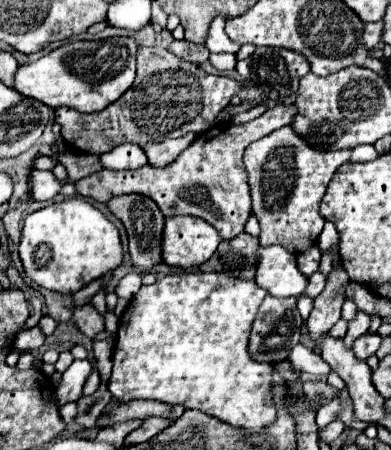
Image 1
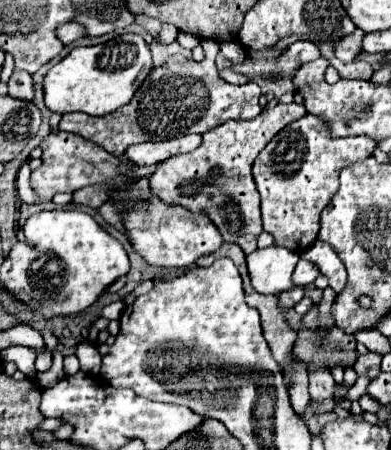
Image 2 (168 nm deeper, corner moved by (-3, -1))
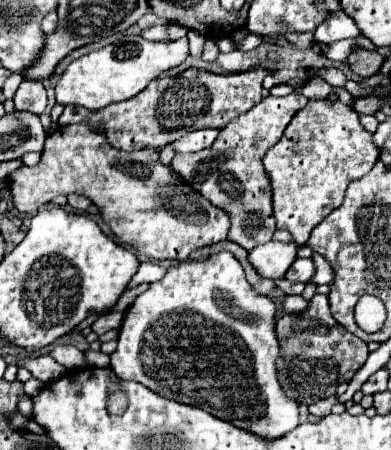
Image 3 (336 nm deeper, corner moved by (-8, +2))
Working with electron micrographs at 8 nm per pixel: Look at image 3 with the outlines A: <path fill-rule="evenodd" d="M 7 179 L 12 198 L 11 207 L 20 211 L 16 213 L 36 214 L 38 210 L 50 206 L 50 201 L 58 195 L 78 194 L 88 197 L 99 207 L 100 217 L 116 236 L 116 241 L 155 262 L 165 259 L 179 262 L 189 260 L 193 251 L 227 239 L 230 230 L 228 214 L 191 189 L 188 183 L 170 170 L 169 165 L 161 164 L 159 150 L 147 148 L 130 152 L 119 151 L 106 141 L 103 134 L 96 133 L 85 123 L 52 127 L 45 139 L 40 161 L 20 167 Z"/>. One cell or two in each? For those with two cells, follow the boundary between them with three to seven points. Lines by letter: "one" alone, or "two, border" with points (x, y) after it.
A: one

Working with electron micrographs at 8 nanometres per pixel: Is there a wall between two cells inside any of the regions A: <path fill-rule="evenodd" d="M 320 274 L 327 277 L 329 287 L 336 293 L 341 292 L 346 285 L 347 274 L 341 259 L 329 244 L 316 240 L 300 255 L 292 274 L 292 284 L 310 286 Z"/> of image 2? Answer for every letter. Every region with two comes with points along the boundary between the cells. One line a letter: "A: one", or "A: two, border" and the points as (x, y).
A: two, border (300, 258), (311, 261), (320, 273)

